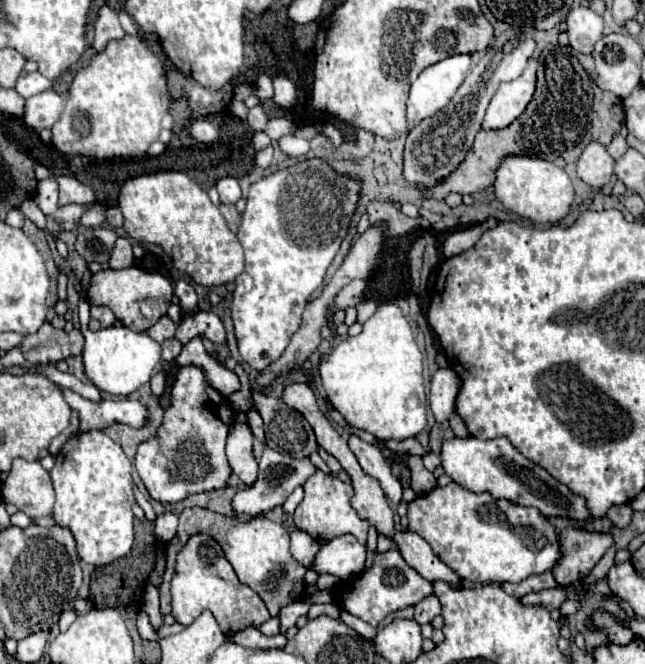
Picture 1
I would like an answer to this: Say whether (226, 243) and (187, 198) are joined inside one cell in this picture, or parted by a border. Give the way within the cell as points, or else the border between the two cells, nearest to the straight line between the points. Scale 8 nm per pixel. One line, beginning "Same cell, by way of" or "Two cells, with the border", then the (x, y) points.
Same cell, by way of (223, 232), (207, 203)

